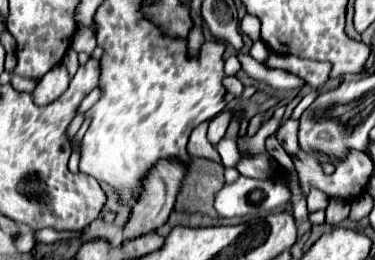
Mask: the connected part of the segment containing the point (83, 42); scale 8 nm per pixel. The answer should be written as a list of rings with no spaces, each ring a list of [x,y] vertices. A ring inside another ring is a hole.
[[[87,27],[85,31],[79,31],[75,37],[73,37],[73,45],[75,45],[75,49],[77,51],[85,51],[85,53],[93,53],[93,49],[97,47],[97,41],[95,41],[95,37],[93,37],[93,33],[91,33],[91,29]]]

